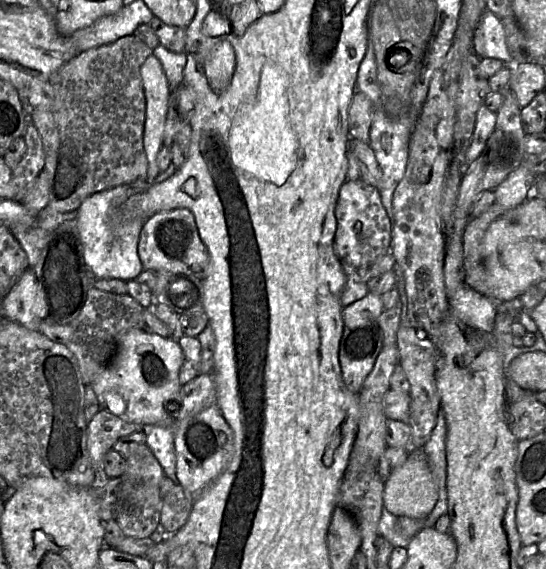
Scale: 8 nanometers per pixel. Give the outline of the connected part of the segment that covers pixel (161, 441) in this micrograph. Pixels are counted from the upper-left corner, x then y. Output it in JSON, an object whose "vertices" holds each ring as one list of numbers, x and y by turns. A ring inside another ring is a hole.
{"vertices":[[149,425,144,427,146,444,161,465,166,477,175,484,180,485,176,477,174,452,174,426]]}

